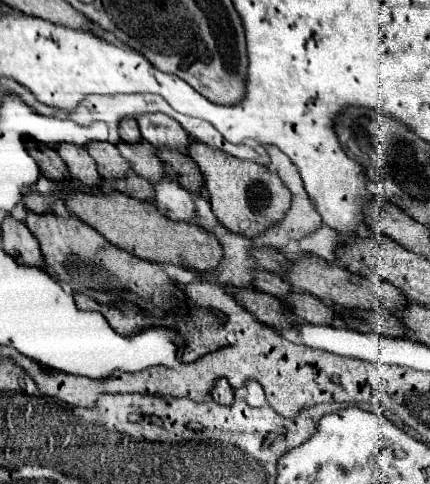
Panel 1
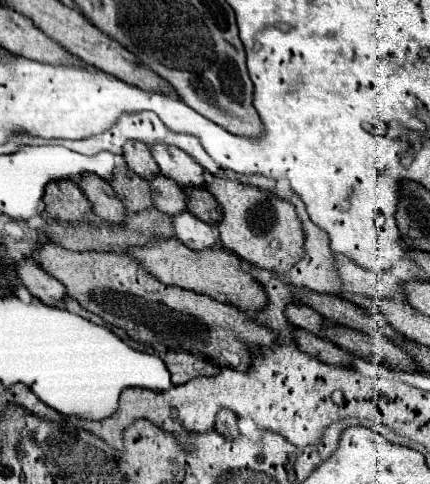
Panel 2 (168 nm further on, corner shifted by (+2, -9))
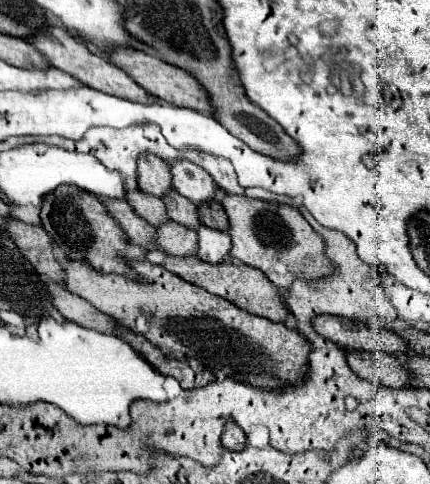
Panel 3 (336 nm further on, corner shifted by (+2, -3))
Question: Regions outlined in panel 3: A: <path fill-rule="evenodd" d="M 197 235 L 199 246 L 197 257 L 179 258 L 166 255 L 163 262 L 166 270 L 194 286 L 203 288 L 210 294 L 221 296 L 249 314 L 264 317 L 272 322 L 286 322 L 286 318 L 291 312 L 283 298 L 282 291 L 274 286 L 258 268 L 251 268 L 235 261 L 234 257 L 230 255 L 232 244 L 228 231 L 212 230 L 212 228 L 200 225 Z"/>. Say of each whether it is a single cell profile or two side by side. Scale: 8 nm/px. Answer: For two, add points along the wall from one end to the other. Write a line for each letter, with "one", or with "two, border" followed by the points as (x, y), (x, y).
A: two, border (197, 257), (212, 264), (235, 262)

